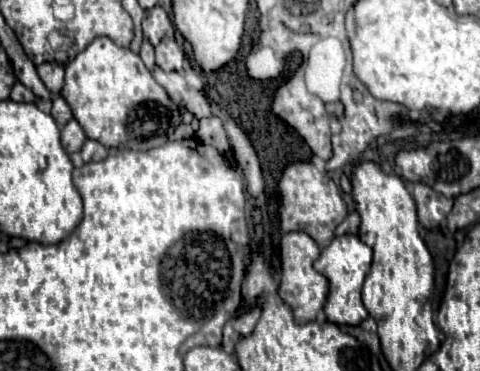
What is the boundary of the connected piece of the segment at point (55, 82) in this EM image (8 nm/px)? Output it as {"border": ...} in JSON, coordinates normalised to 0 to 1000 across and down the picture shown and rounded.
{"border":[[[96,167],[79,178],[79,205],[88,210],[88,221],[96,226],[96,237],[117,259],[129,243],[133,226],[133,178],[117,173],[117,167]]]}

